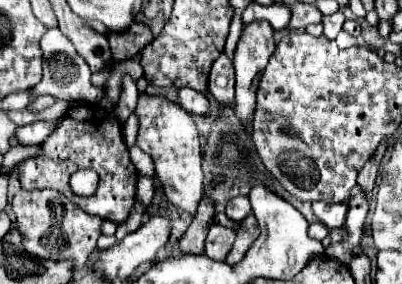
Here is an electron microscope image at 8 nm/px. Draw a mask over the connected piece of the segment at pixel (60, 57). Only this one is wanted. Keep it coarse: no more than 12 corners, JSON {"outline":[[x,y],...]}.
{"outline":[[58,28],[42,36],[44,76],[30,90],[88,98],[90,66]]}

